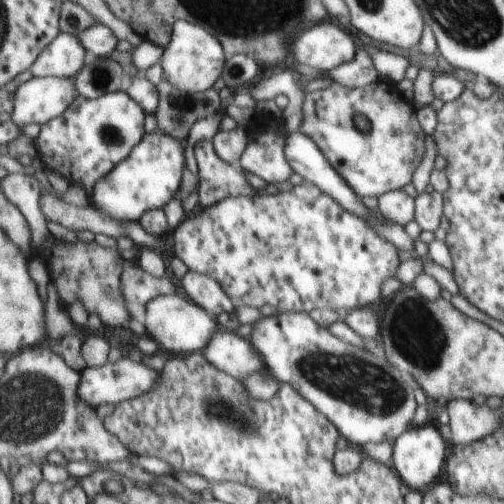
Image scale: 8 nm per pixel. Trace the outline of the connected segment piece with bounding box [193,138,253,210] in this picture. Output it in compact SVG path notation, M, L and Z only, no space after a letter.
M201 138L193 145L197 166L197 207L209 208L227 197L252 196L253 190L241 168L223 162L215 154L212 140Z

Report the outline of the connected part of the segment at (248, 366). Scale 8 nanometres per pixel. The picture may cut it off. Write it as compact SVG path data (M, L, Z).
M220 329L199 352L211 366L239 380L265 369L263 359L251 343L225 329Z

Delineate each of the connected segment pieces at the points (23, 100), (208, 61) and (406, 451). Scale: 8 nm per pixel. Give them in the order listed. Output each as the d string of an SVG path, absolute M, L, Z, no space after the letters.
M43 77L19 84L8 97L12 102L8 119L20 128L31 123L40 125L59 116L76 96L71 77Z
M182 20L175 22L170 44L162 48L160 65L163 78L173 88L181 92L203 92L210 89L215 84L215 80L219 78L219 72L223 68L226 57L221 44L213 38L212 34L207 34L203 28Z
M424 424L411 428L391 442L391 462L403 479L406 489L423 492L441 479L441 468L445 462L445 442L439 436L433 424Z

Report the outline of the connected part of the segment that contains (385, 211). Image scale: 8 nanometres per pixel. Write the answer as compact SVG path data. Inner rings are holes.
M402 189L383 193L377 197L376 211L389 218L391 222L404 226L413 219L415 197L405 196Z

